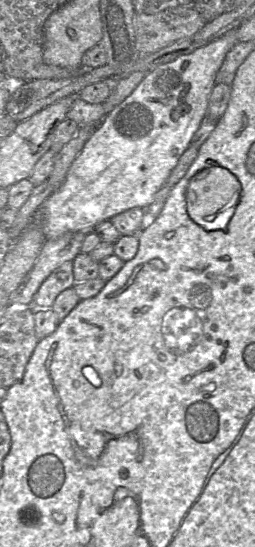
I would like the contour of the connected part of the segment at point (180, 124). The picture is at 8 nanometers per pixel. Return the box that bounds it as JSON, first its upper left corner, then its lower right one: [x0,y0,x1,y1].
[31,28,238,240]

